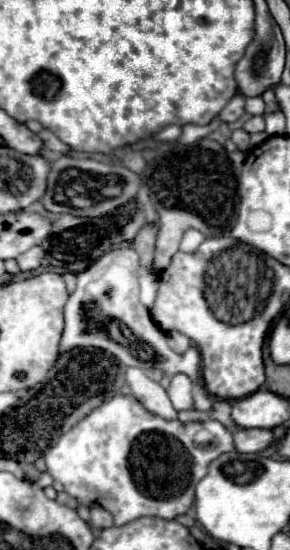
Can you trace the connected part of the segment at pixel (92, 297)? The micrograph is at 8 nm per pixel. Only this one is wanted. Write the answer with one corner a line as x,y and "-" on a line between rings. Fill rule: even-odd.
114,249
106,255
102,255
102,259
98,259
98,263
94,263
92,267
78,273
76,291
68,297
68,303
64,307
66,327
64,327
64,335
62,335
62,341
60,341
60,351
68,351
72,347
98,347
98,349
104,349
104,351
112,353
114,357
118,357
128,367
144,369
144,363
146,363
150,367
162,369
166,375
174,375
174,373
182,371
188,377
196,379
200,375
200,355
198,355
198,351
194,347
190,347
186,351
186,355
176,355
168,347
166,335
162,331
158,331
158,327
150,321
150,315
144,309
144,305
140,305
140,299
138,299
138,271
140,271
140,261
138,261
136,251
132,251
132,249
-
112,319
118,319
118,321
126,323
128,329
138,339
146,341
154,349
156,359
154,361
140,361
140,359
132,357
126,347
112,341
108,337
108,323

